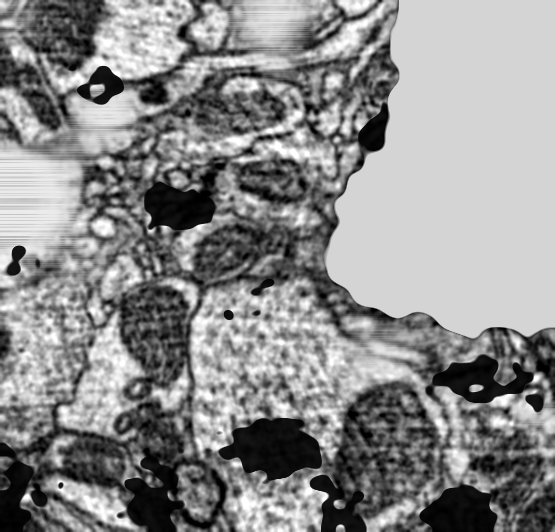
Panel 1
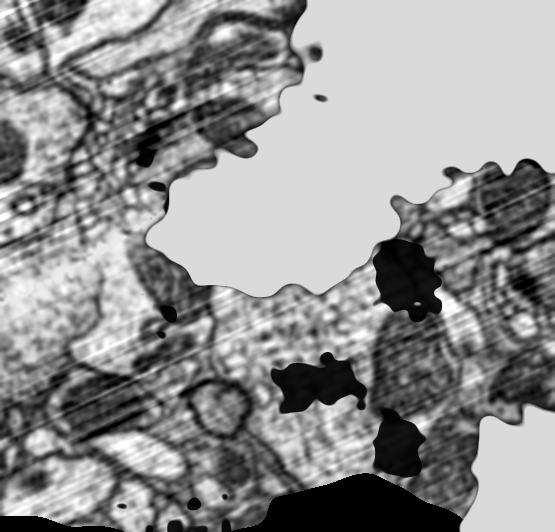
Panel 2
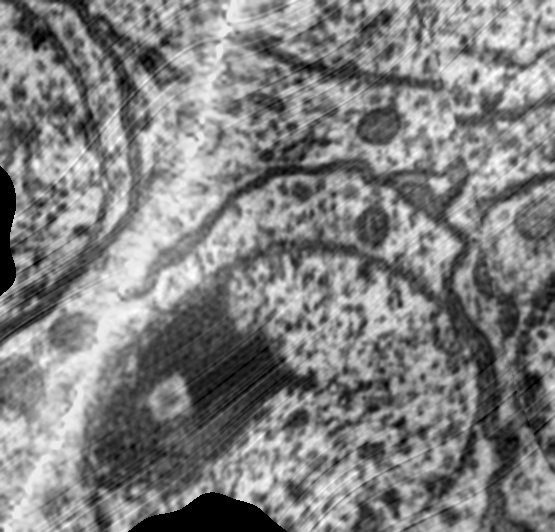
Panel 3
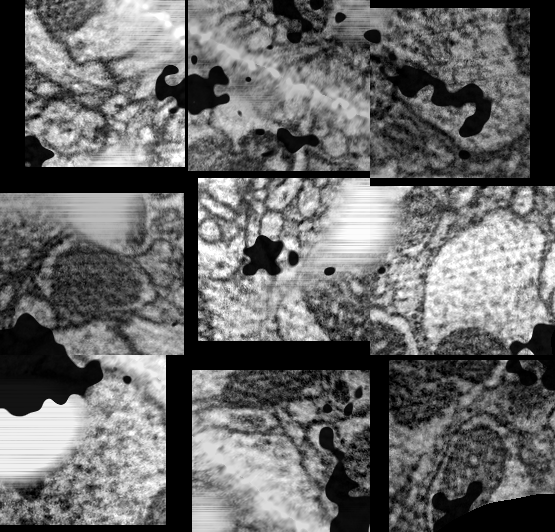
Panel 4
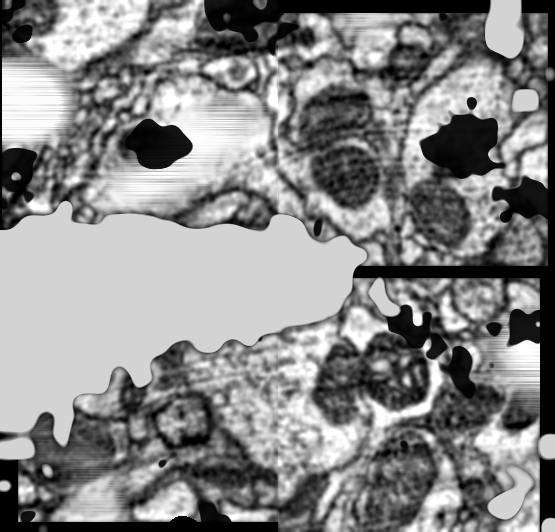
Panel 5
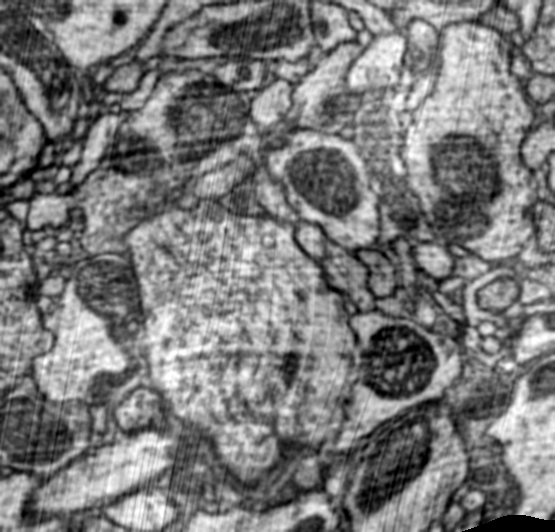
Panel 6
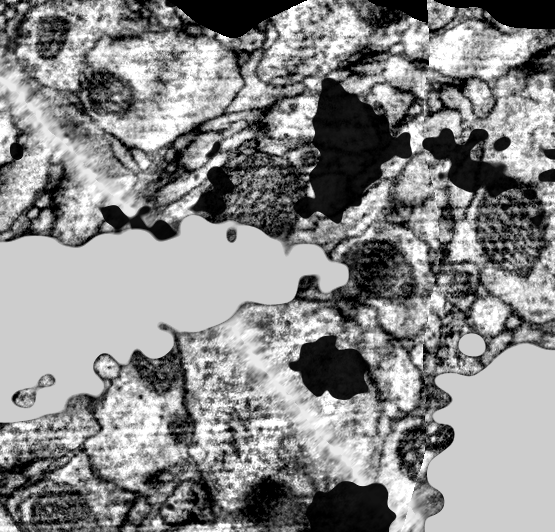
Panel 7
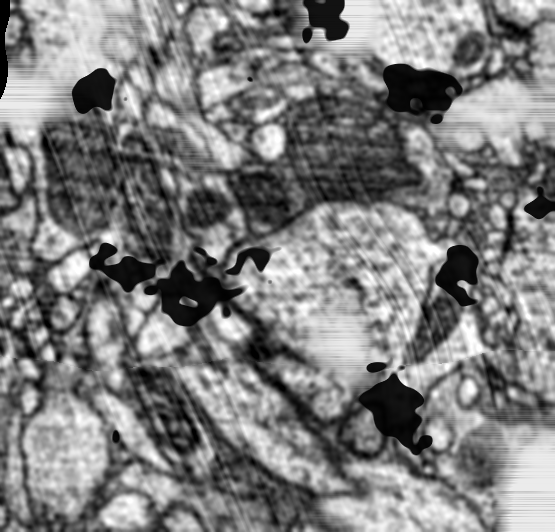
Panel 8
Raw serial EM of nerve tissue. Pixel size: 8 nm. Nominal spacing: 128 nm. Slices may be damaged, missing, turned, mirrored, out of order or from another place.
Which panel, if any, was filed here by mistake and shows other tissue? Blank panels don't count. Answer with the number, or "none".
3

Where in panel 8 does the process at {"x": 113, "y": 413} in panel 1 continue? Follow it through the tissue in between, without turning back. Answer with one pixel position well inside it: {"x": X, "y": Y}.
{"x": 447, "y": 348}

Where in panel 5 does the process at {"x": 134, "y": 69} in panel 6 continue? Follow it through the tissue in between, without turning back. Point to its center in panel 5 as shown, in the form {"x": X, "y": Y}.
{"x": 108, "y": 89}

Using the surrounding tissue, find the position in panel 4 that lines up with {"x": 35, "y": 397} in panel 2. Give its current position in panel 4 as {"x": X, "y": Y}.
{"x": 31, "y": 273}

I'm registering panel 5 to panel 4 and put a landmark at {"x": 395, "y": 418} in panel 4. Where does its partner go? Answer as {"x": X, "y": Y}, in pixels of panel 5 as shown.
{"x": 321, "y": 437}

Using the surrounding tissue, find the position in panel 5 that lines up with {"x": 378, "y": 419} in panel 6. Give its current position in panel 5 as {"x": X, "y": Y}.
{"x": 380, "y": 424}

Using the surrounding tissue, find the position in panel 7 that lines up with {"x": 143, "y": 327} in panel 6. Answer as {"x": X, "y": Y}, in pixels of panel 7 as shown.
{"x": 194, "y": 428}

